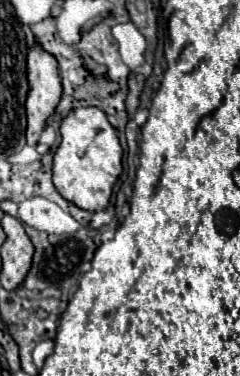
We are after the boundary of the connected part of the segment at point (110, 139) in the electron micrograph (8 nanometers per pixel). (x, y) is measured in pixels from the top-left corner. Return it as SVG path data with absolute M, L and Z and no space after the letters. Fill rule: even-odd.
M94 106L74 108L62 120L60 134L62 142L58 144L52 162L52 180L56 190L64 200L82 210L104 210L110 202L112 186L122 172L122 148L114 128L106 120L106 114Z

